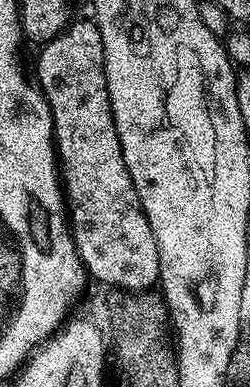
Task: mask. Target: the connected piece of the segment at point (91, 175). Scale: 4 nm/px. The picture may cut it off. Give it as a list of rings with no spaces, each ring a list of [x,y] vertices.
[[[93,20],[87,22],[71,21],[70,25],[55,36],[50,42],[41,47],[38,54],[38,78],[37,85],[42,87],[46,95],[52,120],[54,121],[54,148],[60,163],[60,181],[64,191],[64,202],[68,207],[68,221],[70,235],[74,241],[76,252],[80,256],[83,266],[86,267],[87,275],[98,282],[103,282],[106,288],[125,290],[127,292],[146,292],[159,285],[158,273],[160,272],[160,252],[156,248],[156,236],[152,236],[152,228],[148,224],[148,216],[144,216],[144,208],[140,204],[140,196],[136,196],[136,188],[132,184],[132,176],[128,176],[128,164],[124,164],[124,152],[120,148],[120,136],[116,132],[116,124],[110,107],[108,96],[108,84],[106,83],[106,65],[104,64],[104,40],[100,36],[98,23]]]

